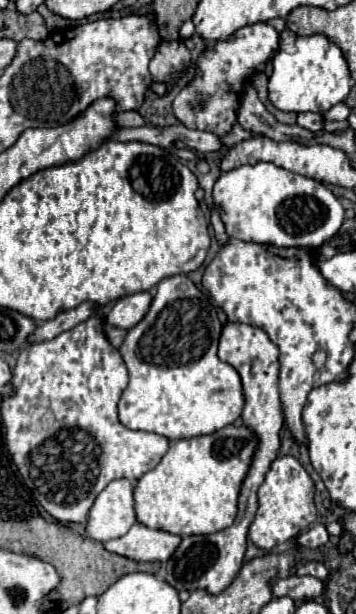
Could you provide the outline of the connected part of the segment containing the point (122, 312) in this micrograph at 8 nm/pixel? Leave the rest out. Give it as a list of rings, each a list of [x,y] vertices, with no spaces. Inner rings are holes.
[[[136,292],[136,294],[130,294],[130,296],[118,298],[112,304],[112,310],[108,312],[106,322],[110,326],[130,330],[146,316],[146,312],[150,308],[150,302],[152,302],[150,292]]]

